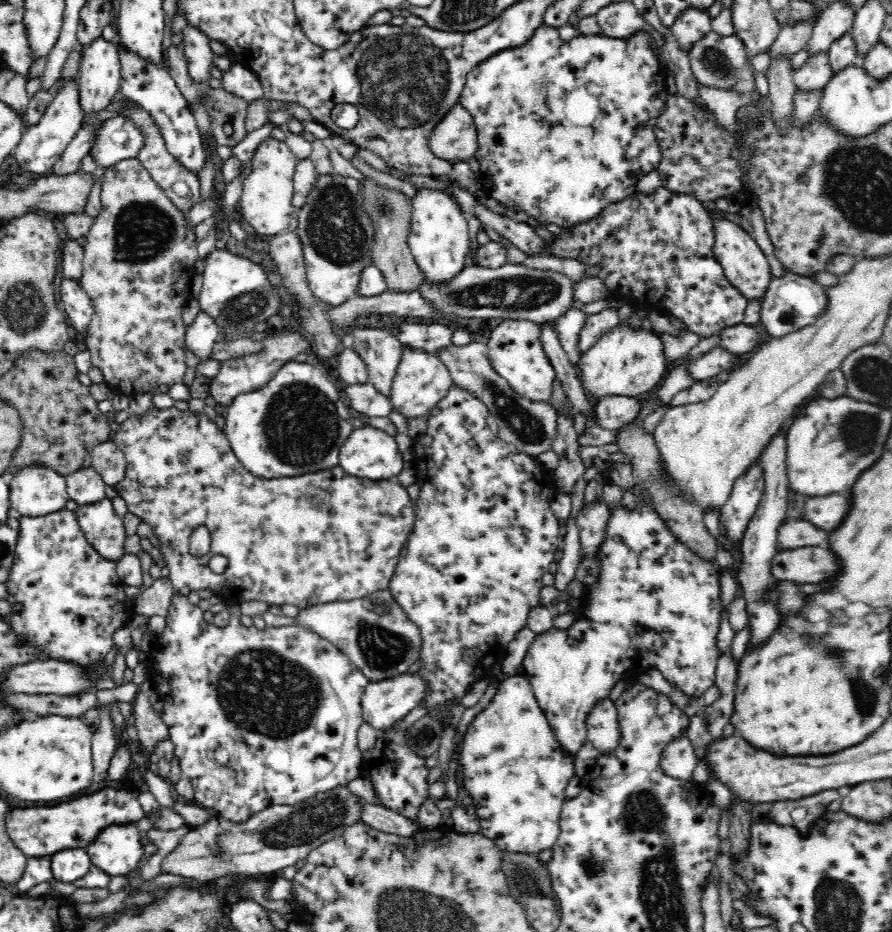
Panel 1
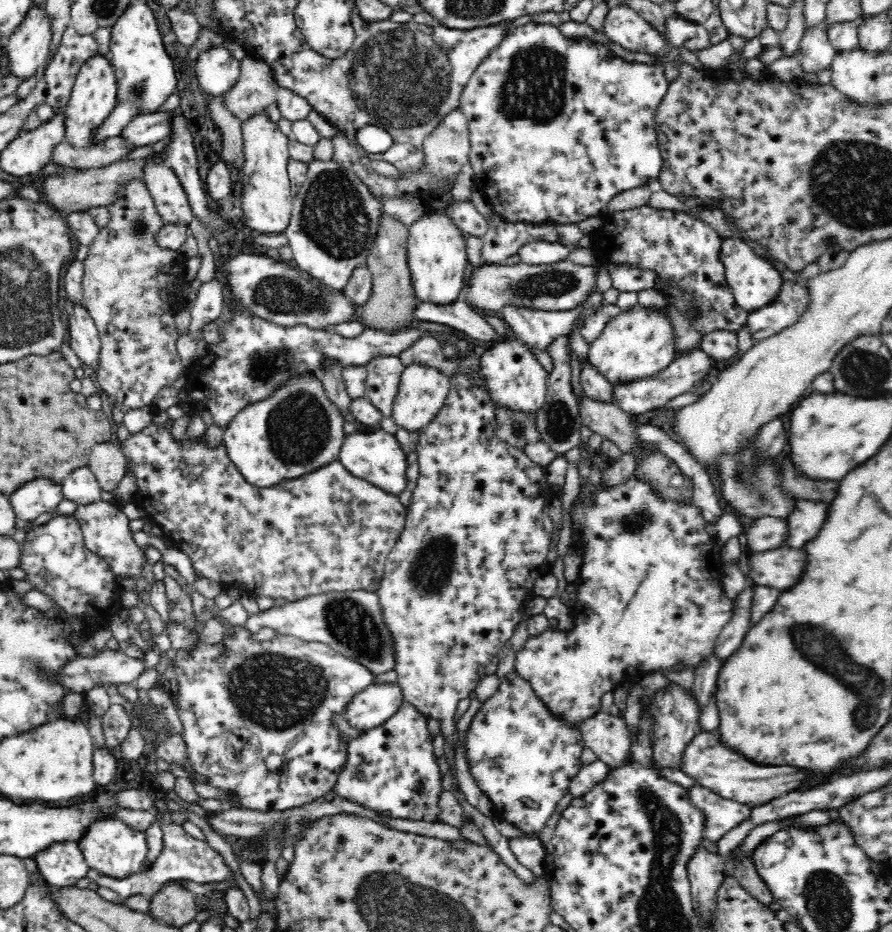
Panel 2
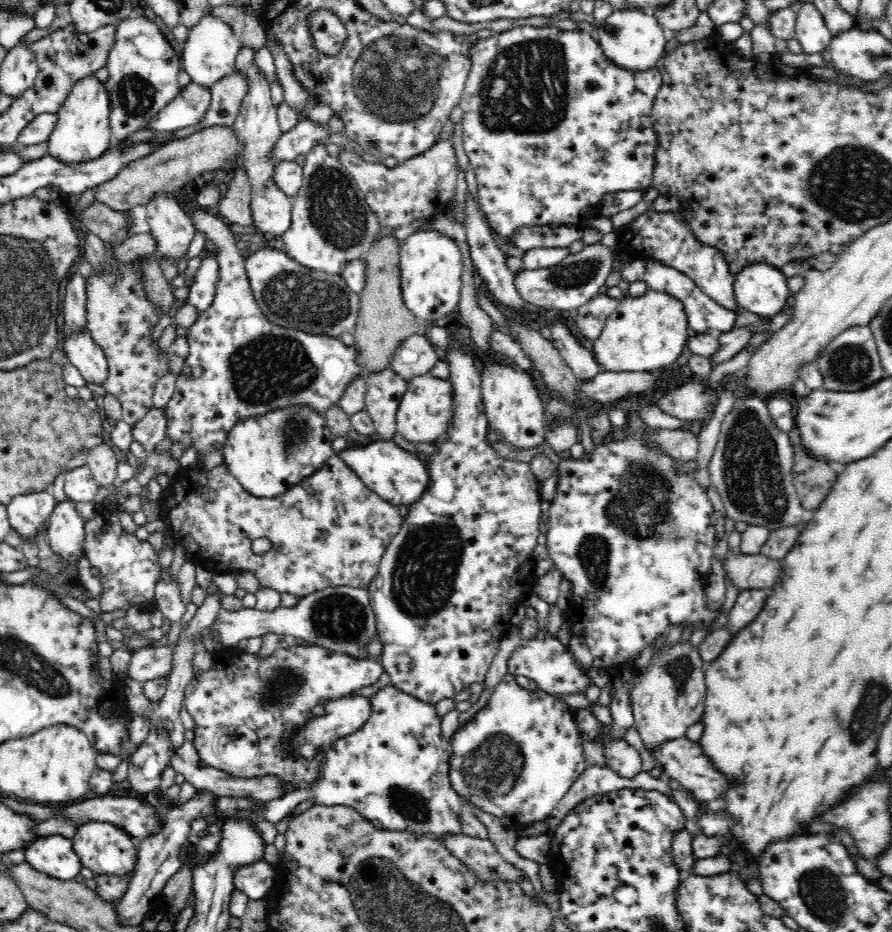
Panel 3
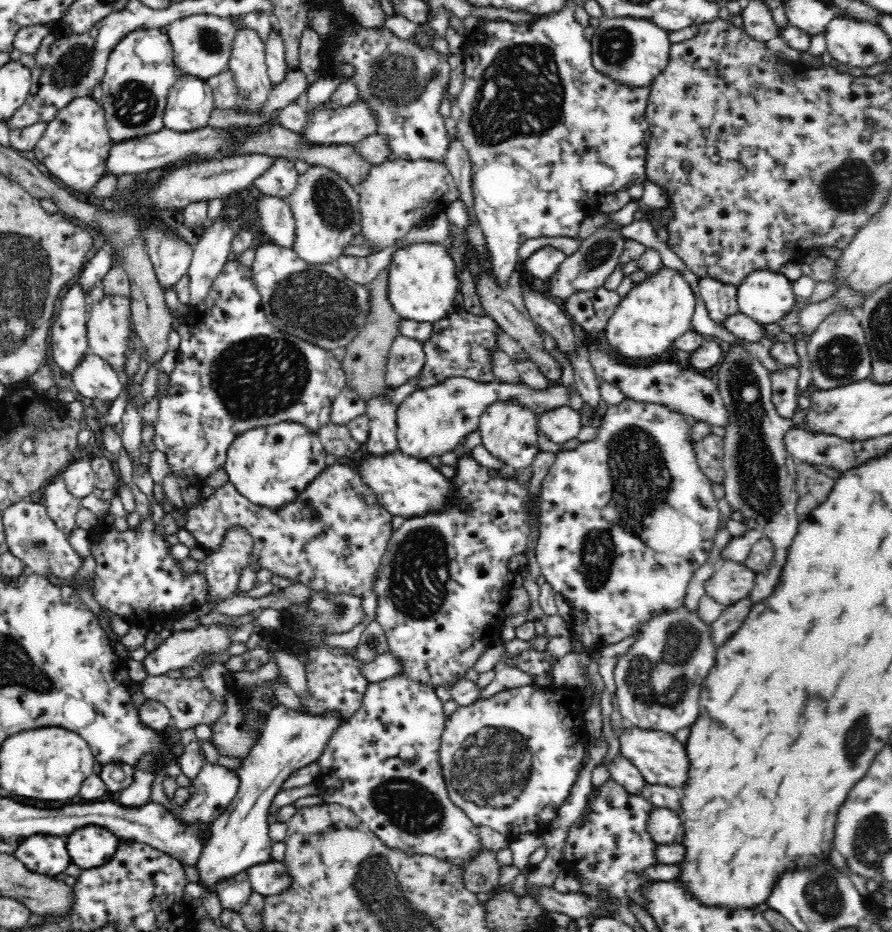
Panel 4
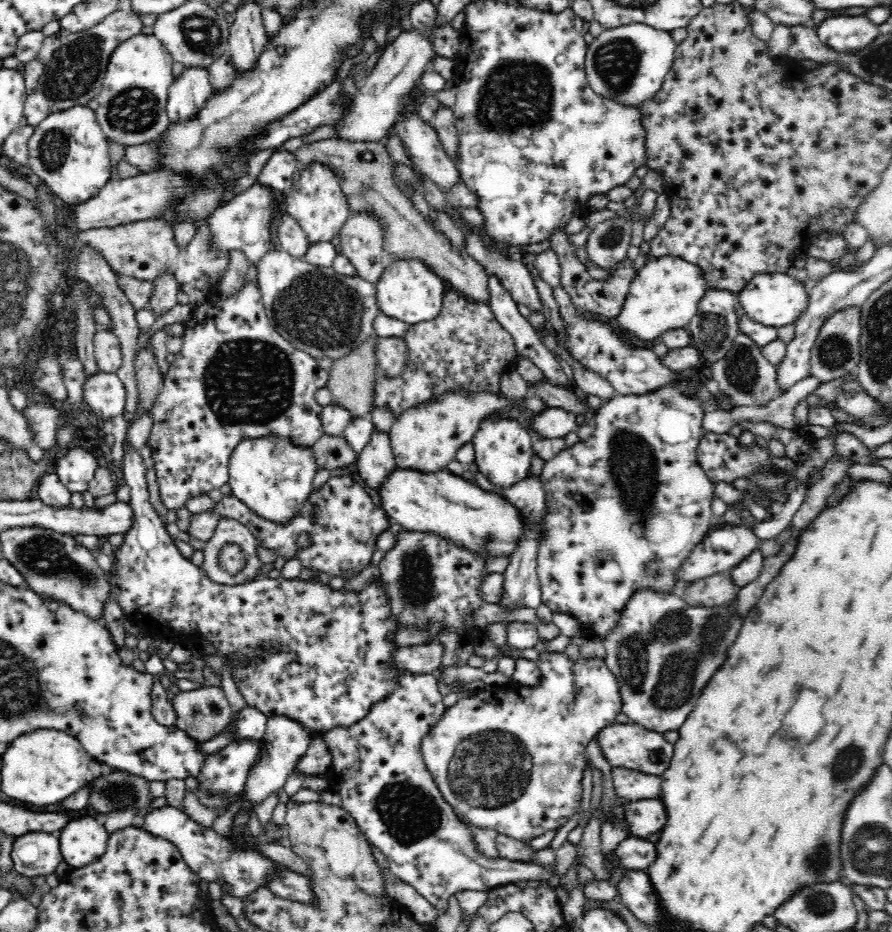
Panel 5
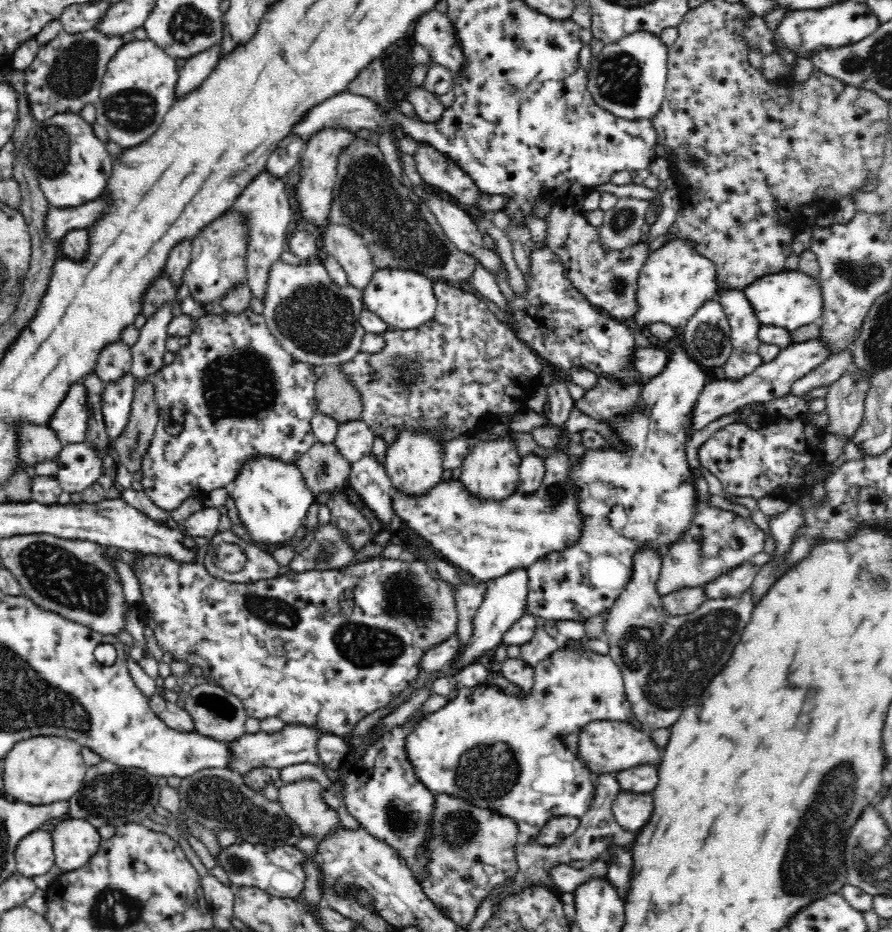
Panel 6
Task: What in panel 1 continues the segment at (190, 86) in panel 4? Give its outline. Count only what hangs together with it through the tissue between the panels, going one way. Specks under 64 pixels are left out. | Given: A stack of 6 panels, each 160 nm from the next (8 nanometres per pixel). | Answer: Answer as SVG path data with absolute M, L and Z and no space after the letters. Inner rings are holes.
M123 116L108 118L101 121L95 128L93 141L89 148L89 155L100 168L110 168L110 166L118 164L121 160L136 157L142 145L142 135L130 120L125 119Z

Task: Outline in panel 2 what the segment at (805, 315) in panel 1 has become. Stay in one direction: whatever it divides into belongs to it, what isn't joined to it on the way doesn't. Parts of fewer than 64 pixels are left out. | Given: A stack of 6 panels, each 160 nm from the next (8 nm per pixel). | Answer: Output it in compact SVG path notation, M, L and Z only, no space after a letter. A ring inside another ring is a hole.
M785 280L773 296L772 302L749 313L746 326L755 342L780 334L794 326L810 308L812 297L804 280Z

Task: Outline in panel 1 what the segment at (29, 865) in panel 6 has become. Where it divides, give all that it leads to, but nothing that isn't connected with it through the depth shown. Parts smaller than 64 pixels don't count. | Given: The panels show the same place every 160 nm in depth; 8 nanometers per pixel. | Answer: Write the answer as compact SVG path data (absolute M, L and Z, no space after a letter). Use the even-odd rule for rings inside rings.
M86 849L66 850L48 858L53 871L54 880L72 883L88 875L93 863Z

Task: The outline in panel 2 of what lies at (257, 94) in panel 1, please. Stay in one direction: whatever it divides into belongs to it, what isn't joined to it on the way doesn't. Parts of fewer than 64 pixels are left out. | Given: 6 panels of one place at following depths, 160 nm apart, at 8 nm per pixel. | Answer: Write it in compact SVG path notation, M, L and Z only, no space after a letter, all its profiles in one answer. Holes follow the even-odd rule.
M222 44L203 50L196 60L198 86L206 93L224 95L238 84L242 74L240 66L241 61Z

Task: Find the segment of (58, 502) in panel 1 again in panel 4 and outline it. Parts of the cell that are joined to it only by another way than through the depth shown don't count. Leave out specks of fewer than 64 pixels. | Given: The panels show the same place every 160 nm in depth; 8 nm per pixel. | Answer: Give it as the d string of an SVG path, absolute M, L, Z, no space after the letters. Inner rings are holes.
M39 497L16 501L1 512L8 548L27 566L27 572L52 574L62 580L70 580L82 567L83 559L70 546L68 537L52 521L47 507Z

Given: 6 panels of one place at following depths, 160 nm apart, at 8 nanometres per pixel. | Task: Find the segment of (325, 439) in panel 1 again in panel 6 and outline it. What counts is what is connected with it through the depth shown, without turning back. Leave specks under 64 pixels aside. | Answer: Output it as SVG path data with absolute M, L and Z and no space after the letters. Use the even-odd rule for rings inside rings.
M263 453L248 457L240 465L230 494L242 525L254 544L282 544L290 540L306 518L308 508L317 499L296 463Z

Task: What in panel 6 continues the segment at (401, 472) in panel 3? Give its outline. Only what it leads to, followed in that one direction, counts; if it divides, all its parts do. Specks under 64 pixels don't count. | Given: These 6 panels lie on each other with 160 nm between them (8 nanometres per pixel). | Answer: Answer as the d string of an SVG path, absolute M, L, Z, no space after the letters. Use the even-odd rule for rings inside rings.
M567 437L545 458L546 476L540 490L532 496L514 494L500 501L484 499L468 491L460 478L442 480L419 495L397 489L391 499L395 518L474 579L489 581L510 569L527 568L548 552L559 551L579 540L582 519L569 479L571 457L563 450L569 442Z

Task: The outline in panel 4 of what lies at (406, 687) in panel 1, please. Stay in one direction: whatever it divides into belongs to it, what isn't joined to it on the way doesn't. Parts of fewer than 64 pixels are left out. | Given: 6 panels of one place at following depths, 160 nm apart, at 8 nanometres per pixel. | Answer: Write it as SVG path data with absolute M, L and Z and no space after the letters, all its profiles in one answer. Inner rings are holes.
M283 704L274 708L268 716L263 735L252 748L240 768L234 770L239 778L239 789L228 808L211 823L211 836L201 848L198 862L198 884L208 896L217 892L222 882L233 880L236 875L251 867L270 862L270 849L273 841L268 837L268 812L270 804L279 792L279 786L295 770L317 762L326 744L338 732L338 728L347 722L340 711L326 711L319 715L299 713L286 708Z

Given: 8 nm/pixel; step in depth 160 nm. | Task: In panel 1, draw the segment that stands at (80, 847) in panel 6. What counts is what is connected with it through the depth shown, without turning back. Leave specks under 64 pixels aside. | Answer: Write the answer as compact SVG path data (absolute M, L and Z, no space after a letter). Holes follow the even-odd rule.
M134 824L112 825L105 828L100 836L96 837L94 844L90 844L88 854L90 854L93 866L104 870L106 874L112 876L128 875L134 870L138 870L140 860L144 856L145 836Z

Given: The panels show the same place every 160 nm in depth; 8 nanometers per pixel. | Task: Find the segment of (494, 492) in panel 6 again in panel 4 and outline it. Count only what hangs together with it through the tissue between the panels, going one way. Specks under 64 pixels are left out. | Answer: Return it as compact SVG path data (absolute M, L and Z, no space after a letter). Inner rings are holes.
M496 400L485 409L479 419L482 444L488 452L502 459L512 470L522 470L532 464L540 452L538 445L539 414L521 404L518 400Z

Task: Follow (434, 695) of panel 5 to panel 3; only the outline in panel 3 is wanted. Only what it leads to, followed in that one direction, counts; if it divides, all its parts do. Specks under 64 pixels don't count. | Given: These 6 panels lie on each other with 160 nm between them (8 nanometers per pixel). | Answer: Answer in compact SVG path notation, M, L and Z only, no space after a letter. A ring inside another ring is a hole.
M391 684L379 689L370 699L374 705L370 720L354 734L339 737L330 745L331 752L327 753L323 780L312 784L312 788L308 788L308 791L286 792L278 798L264 799L264 818L276 823L301 802L311 800L318 805L353 808L381 829L395 831L406 829L435 838L440 833L460 833L457 816L463 802L452 787L449 777L452 742L446 741L441 735L441 720L437 717L435 707L404 694Z

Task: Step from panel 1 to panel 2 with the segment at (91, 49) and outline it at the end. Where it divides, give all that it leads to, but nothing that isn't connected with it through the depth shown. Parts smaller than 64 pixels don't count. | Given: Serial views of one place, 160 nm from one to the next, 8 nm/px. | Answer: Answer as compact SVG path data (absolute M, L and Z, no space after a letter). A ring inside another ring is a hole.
M96 53L84 62L75 78L74 88L65 107L67 112L66 140L74 146L94 145L91 134L114 110L118 101L119 80L116 77L114 63L102 53Z

